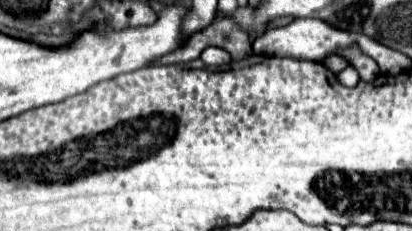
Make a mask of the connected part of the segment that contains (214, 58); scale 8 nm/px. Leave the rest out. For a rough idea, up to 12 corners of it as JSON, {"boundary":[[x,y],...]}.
{"boundary":[[207,47],[201,53],[203,63],[221,67],[231,55],[221,47]]}

